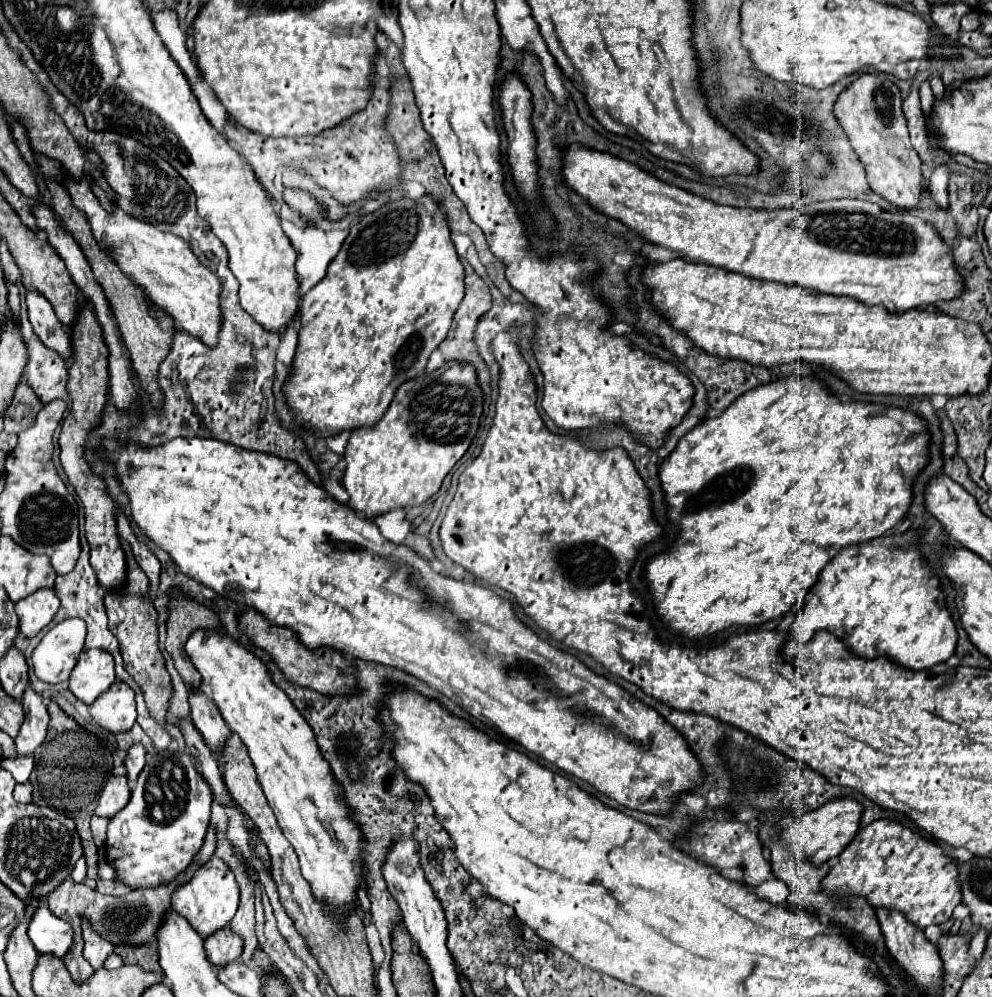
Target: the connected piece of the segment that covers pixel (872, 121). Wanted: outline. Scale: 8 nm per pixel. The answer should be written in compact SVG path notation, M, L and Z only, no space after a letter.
M861 73L847 89L841 91L833 113L865 167L869 187L897 207L915 209L923 193L923 171L921 159L909 143L899 87L885 75Z

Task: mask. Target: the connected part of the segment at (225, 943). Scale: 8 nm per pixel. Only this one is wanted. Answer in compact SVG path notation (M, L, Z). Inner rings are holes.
M225 927L205 939L205 951L211 963L215 963L217 967L225 967L225 963L237 961L243 951L243 941L239 935Z

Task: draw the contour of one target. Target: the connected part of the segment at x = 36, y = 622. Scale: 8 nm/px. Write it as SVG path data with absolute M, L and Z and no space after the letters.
M41 589L33 595L27 595L15 605L15 613L19 617L19 631L25 637L35 637L43 627L51 623L59 609L59 597L53 589Z

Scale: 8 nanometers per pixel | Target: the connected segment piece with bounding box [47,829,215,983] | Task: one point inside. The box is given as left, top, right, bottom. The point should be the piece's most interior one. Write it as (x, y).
(134, 918)

